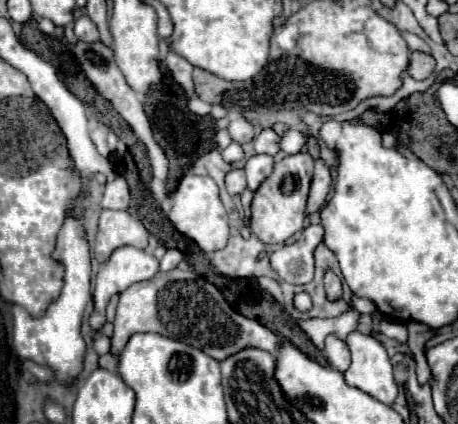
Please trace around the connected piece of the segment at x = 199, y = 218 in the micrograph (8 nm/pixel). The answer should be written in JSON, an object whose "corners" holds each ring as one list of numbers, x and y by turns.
{"corners":[[185,174,179,182,179,188,173,194,173,208,169,212,169,220,173,226,197,242,197,246,203,252,221,250,227,244,229,238,229,224,227,224,227,212,219,200,219,188,209,176,195,176]]}

